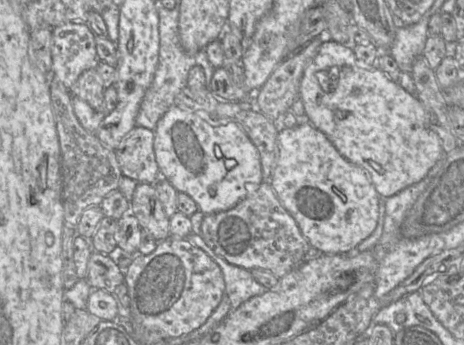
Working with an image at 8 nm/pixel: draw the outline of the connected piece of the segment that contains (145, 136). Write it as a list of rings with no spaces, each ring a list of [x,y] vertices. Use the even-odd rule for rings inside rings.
[[[135,126],[114,152],[123,176],[154,185],[160,179],[154,153],[154,131]]]

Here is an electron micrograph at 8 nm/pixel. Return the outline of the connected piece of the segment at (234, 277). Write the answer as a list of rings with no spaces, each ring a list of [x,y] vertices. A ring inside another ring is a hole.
[[[190,234],[185,239],[203,250],[219,265],[225,281],[225,294],[230,300],[232,310],[236,310],[252,297],[262,295],[268,291],[265,286],[261,285],[253,278],[250,270],[232,265],[218,256],[205,243],[201,235]]]

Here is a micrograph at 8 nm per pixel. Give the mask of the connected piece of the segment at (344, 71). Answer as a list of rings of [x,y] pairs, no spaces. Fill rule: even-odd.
[[[334,41],[323,42],[318,53],[306,66],[300,86],[300,98],[304,104],[305,115],[309,122],[318,130],[323,132],[332,142],[337,151],[349,162],[362,167],[369,174],[371,181],[381,198],[395,195],[399,191],[421,181],[434,166],[434,164],[444,155],[441,141],[438,135],[429,127],[428,116],[416,95],[411,95],[405,91],[398,82],[392,81],[377,66],[369,67],[363,61],[356,58],[353,49]]]

